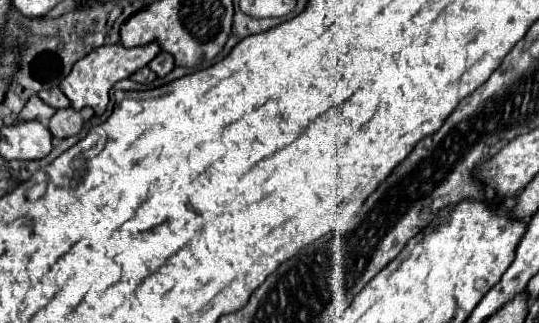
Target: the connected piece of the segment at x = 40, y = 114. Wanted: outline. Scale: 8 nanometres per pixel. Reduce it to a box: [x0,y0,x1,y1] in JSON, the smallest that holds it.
[18,97,56,123]

